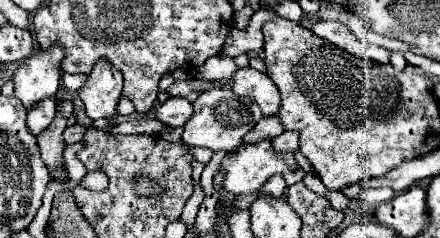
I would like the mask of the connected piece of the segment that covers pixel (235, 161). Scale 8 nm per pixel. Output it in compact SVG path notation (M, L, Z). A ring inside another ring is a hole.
M264 140L264 142L258 142L258 144L242 144L234 152L228 152L224 156L222 164L220 164L220 172L224 174L222 188L226 188L226 192L232 192L232 194L252 194L252 192L258 192L262 188L262 184L272 174L282 174L288 186L300 182L306 176L306 172L294 160L294 154L290 154L290 152L274 152L270 140Z

